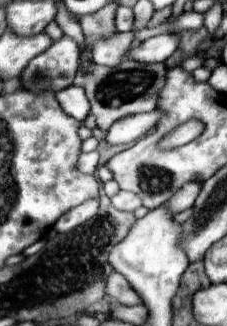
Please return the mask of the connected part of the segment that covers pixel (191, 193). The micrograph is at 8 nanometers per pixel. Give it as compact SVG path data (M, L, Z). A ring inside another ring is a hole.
M185 183L185 187L181 187L181 191L177 191L177 195L173 195L167 201L169 209L175 213L181 213L181 211L193 207L199 191L201 191L201 183Z

